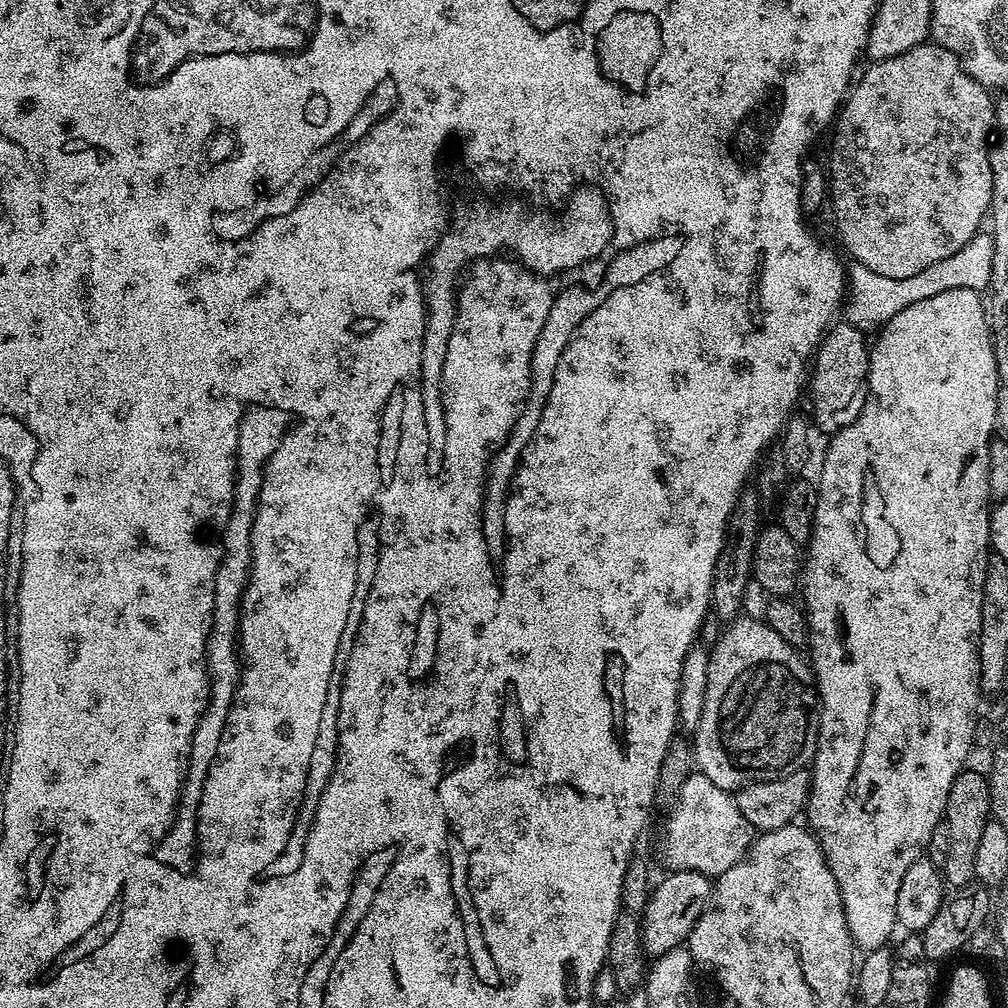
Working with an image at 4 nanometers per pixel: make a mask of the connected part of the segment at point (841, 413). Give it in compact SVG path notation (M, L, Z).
M847 322L833 323L820 341L814 357L814 367L810 372L810 416L822 433L841 432L846 426L850 426L850 422L854 422L854 418L858 418L862 406L868 401L866 385L869 355L870 344L865 333L859 332L853 324Z

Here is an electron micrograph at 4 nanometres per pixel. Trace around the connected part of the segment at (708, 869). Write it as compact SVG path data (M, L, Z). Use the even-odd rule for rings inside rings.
M699 774L686 778L672 805L674 805L672 813L664 824L664 860L669 864L667 866L669 869L678 872L682 870L702 872L709 878L715 878L730 870L730 866L734 866L748 855L754 839L754 830L750 822L746 822L742 810L738 810L735 799L725 789L714 786L710 778Z

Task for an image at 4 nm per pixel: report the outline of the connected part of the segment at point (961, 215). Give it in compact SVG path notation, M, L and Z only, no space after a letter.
M935 42L919 44L908 52L877 60L868 67L872 68L866 69L864 77L855 81L834 121L836 148L840 153L832 164L832 174L830 172L832 216L836 219L836 232L855 263L866 266L866 270L874 270L874 274L882 274L885 278L910 278L914 274L922 274L926 266L934 266L934 262L942 262L942 258L950 258L950 254L962 250L962 246L966 246L966 242L970 242L970 238L981 231L980 223L983 220L985 223L989 215L992 207L992 172L988 135L994 132L994 96L960 65L960 59L954 53Z

